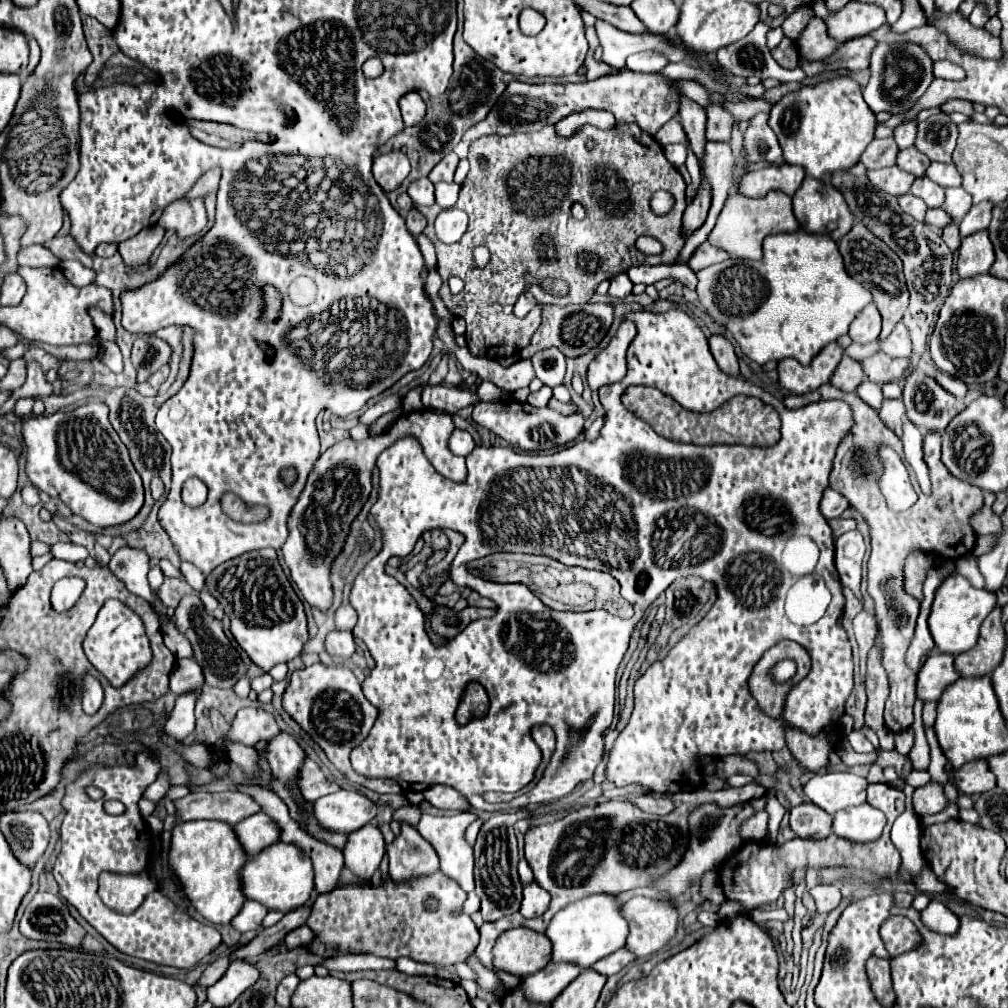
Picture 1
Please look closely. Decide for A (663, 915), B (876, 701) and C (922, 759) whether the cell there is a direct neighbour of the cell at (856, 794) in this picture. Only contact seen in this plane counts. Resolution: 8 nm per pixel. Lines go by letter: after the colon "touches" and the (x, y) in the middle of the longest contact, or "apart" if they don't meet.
A: apart
B: apart
C: apart

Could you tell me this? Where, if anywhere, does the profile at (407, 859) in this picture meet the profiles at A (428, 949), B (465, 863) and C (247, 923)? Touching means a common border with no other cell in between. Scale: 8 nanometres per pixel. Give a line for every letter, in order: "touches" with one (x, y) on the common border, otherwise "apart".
A: touches (412, 877)
B: touches (431, 845)
C: apart

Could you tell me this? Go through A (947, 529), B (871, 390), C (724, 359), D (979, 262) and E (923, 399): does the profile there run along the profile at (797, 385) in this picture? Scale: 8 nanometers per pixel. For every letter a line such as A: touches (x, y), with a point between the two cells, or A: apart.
A: touches (809, 391)
B: apart
C: apart
D: apart
E: apart

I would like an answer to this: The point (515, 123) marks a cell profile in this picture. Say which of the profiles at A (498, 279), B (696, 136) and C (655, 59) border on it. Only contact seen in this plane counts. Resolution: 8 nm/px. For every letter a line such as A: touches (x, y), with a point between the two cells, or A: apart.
A: touches (505, 136)
B: touches (678, 104)
C: touches (640, 72)

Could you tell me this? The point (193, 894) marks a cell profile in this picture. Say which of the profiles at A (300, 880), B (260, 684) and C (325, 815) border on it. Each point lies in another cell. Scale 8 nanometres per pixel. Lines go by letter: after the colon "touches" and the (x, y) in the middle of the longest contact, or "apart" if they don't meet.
A: touches (240, 880)
B: apart
C: apart

